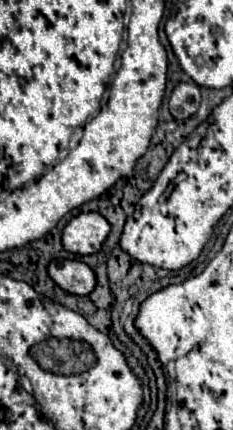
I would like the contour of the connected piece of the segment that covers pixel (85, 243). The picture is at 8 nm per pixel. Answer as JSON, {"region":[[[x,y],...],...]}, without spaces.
{"region":[[[82,212],[66,224],[62,232],[62,244],[72,254],[88,256],[102,248],[108,232],[110,224],[102,214]]]}

